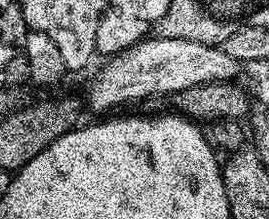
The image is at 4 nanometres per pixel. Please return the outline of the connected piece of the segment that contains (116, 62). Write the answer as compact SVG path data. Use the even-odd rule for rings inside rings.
M147 36L141 41L104 59L105 67L93 82L93 94L105 106L113 106L120 98L143 98L147 94L181 94L192 86L209 82L227 82L236 79L243 70L220 45L195 40L179 40ZM154 37L154 38L153 38Z

